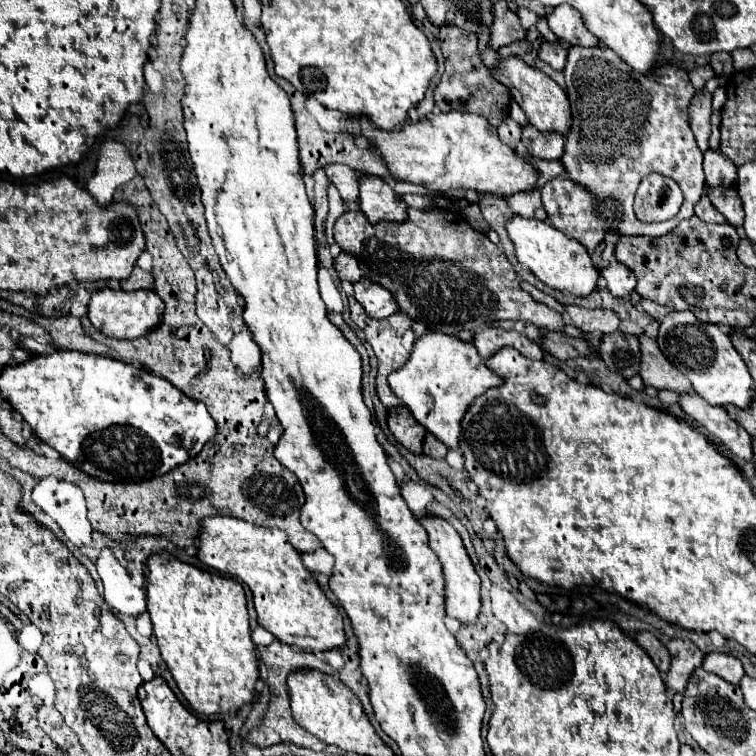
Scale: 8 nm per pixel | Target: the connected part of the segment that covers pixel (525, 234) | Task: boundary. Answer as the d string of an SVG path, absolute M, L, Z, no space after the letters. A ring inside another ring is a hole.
M514 215L508 223L506 223L506 231L508 237L514 243L514 251L520 263L524 263L526 267L532 269L532 273L544 281L546 285L550 285L556 291L568 291L572 295L590 295L596 289L596 279L598 279L598 271L594 269L590 255L586 251L586 247L582 243L578 243L576 239L556 231L550 223L546 221L538 221L538 219L526 219L522 215Z

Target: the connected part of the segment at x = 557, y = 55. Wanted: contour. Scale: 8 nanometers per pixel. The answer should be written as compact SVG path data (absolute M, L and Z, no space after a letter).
M542 41L542 43L540 43L540 49L538 49L538 55L540 55L540 59L546 61L552 69L562 71L562 69L564 69L564 63L566 63L568 49L566 49L566 45L562 45L560 41L554 41L554 43Z

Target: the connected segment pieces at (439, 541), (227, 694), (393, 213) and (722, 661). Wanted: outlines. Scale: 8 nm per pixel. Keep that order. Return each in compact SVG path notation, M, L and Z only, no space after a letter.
M416 515L416 519L422 523L422 527L428 531L430 537L430 549L438 555L442 563L442 573L444 573L444 601L446 601L446 613L460 623L474 623L480 613L480 577L474 571L474 565L464 549L462 537L458 531L442 517L436 515Z
M154 553L146 561L146 601L148 613L154 625L154 635L162 659L172 671L182 695L188 699L190 707L202 715L216 715L228 711L240 711L242 705L252 703L254 683L258 681L258 657L256 647L250 639L246 595L238 581L232 577L216 575L206 569L178 561L170 553Z
M360 177L360 209L366 213L370 223L378 223L378 221L404 221L408 219L408 205L404 203L404 199L388 185L384 183L380 177Z
M708 653L704 657L704 663L702 663L702 669L722 677L724 681L732 683L732 685L738 685L740 679L744 677L744 669L742 669L742 663L738 657L734 655L728 655L728 653Z

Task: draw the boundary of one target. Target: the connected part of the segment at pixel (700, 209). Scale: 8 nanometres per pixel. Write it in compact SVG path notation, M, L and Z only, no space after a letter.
M704 193L704 195L700 197L700 201L696 203L694 213L696 213L702 221L710 221L710 223L726 223L726 217L720 215L720 213L712 207L712 203L710 203L710 199L708 199L706 193Z

